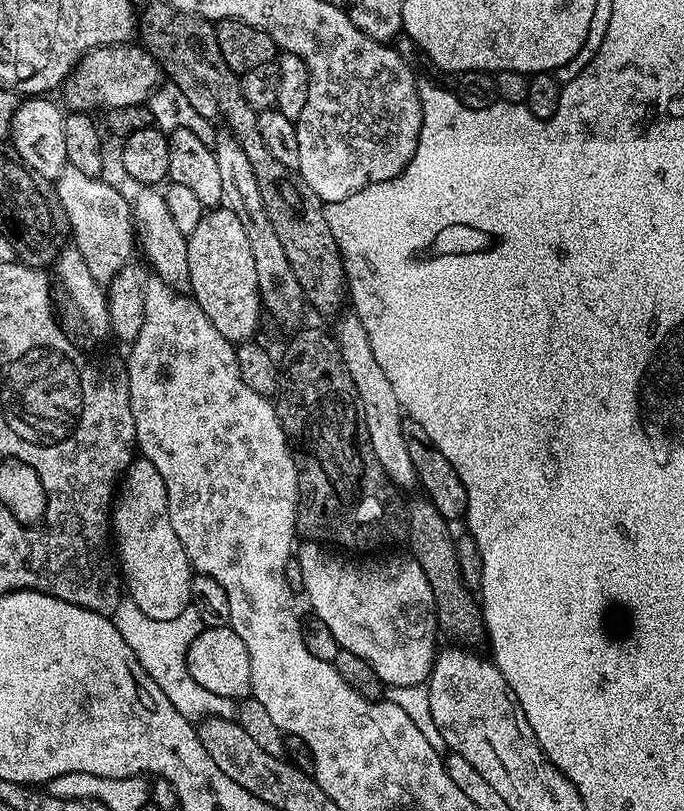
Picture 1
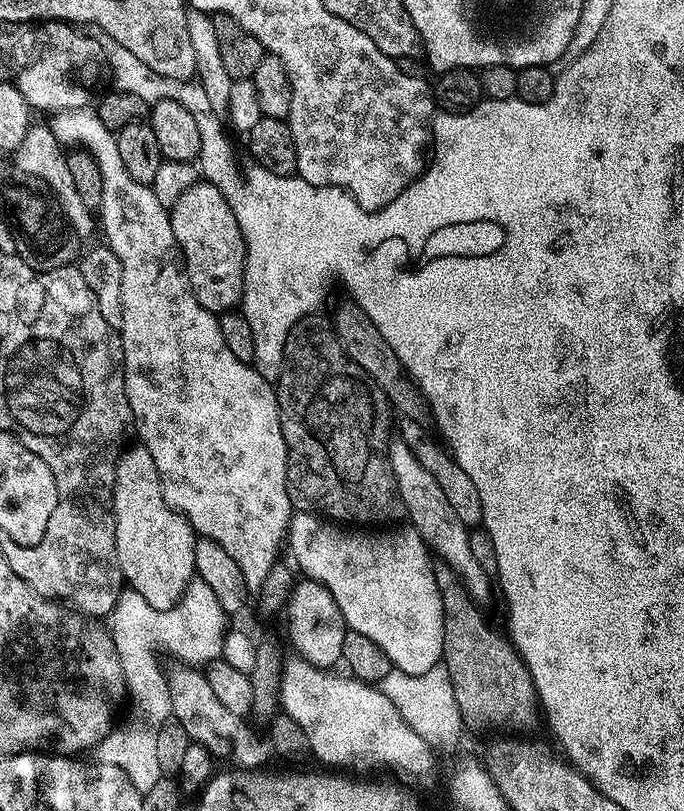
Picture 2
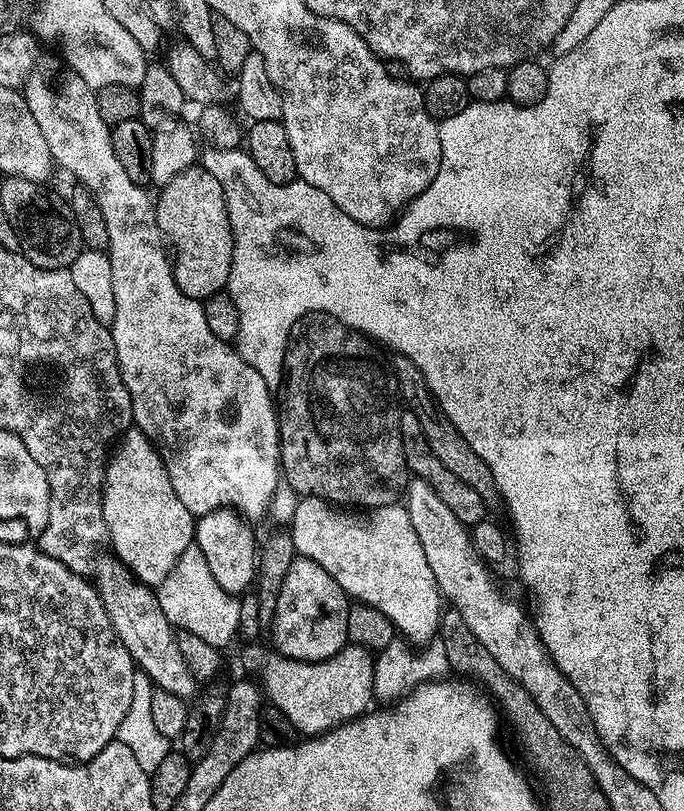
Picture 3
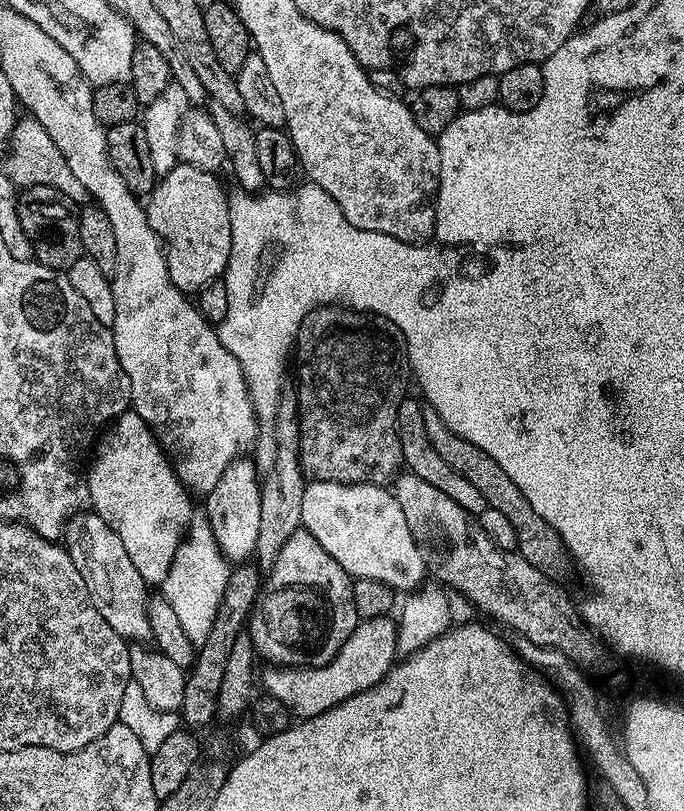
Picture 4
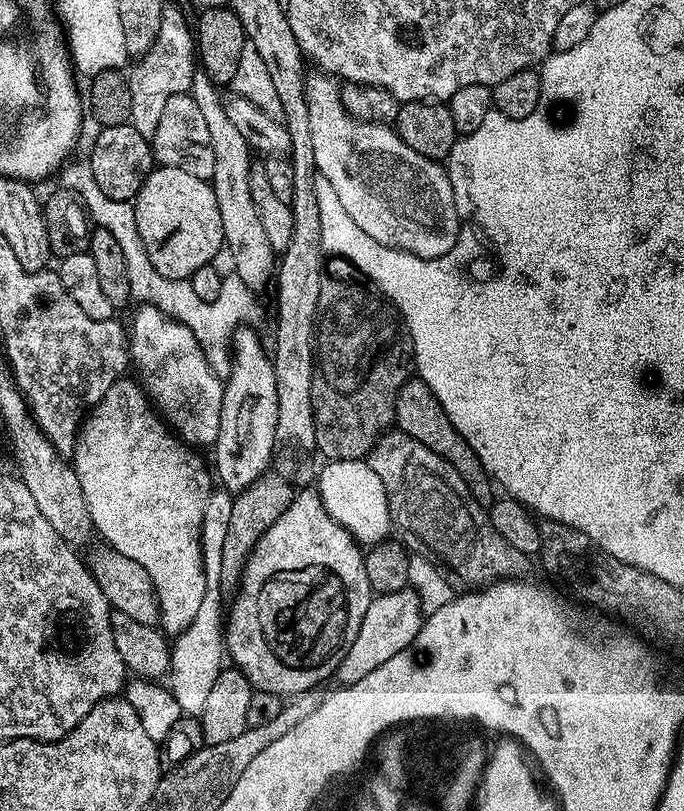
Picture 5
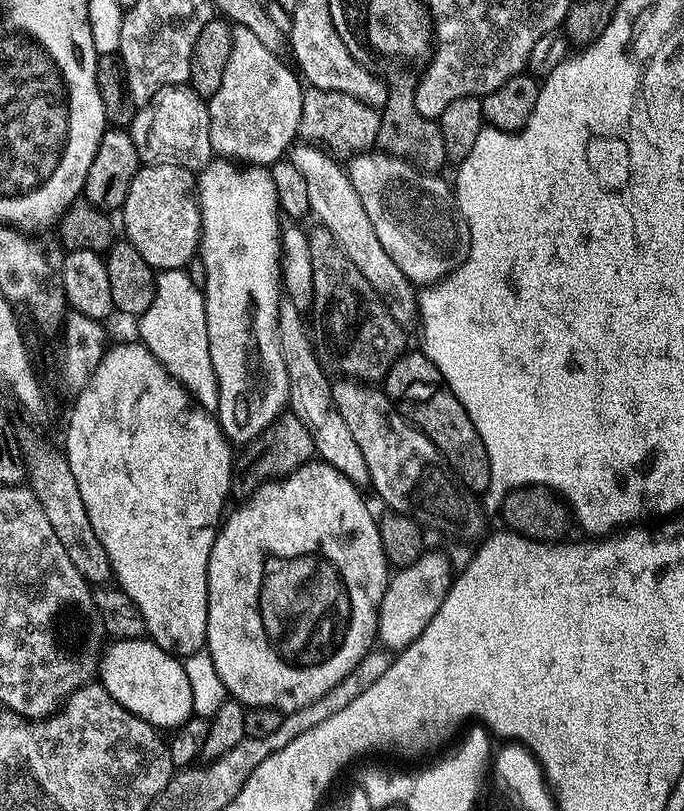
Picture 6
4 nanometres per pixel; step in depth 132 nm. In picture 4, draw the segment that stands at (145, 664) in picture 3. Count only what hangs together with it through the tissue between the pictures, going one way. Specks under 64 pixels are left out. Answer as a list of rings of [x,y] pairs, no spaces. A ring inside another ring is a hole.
[[[85,510],[65,524],[62,544],[74,566],[78,566],[82,582],[86,582],[90,602],[94,602],[98,614],[102,614],[102,618],[110,622],[110,630],[114,630],[129,642],[151,641],[152,631],[148,617],[149,585],[142,578],[142,574],[138,574],[134,562],[130,562],[130,554],[126,554],[122,538],[114,534],[112,527],[96,515],[95,511]]]

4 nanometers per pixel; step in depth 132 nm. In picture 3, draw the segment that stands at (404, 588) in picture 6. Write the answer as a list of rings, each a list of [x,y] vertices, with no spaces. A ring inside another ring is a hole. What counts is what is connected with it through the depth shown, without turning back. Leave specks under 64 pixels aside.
[[[348,643],[338,654],[326,660],[310,663],[306,660],[290,659],[289,656],[268,654],[264,657],[264,664],[260,676],[264,680],[262,690],[269,703],[286,715],[293,722],[297,733],[306,738],[324,735],[332,728],[340,727],[363,715],[373,703],[373,655],[364,647]]]

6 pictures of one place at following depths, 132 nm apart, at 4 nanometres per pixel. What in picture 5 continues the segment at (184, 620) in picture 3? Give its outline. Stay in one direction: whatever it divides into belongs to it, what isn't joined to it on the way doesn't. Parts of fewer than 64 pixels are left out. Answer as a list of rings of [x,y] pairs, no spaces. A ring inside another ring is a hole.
[[[213,487],[202,514],[202,530],[200,545],[202,546],[202,566],[206,574],[206,594],[202,597],[202,607],[186,630],[171,641],[172,667],[170,669],[170,691],[178,701],[181,713],[186,716],[199,717],[205,709],[210,690],[217,681],[222,668],[226,664],[226,645],[222,629],[222,608],[220,612],[220,579],[222,578],[222,546],[226,546],[226,529],[230,527],[230,510],[233,493],[223,487]]]

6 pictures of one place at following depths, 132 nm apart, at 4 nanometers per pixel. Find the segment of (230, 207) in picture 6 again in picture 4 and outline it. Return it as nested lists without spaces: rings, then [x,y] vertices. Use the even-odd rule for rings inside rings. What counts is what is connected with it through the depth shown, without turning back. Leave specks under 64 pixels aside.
[[[241,458],[234,461],[230,466],[226,466],[222,478],[218,478],[218,486],[214,486],[214,490],[206,494],[205,500],[208,501],[202,504],[202,510],[210,522],[210,530],[214,530],[214,538],[229,562],[247,561],[256,550],[262,493],[256,471],[257,465],[251,459]]]

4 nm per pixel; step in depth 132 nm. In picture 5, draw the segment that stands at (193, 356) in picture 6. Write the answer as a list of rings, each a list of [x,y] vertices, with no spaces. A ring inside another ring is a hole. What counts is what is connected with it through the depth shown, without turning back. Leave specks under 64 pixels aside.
[[[73,159],[65,163],[59,169],[59,187],[64,190],[71,190],[80,197],[84,211],[88,214],[88,219],[93,225],[102,230],[110,230],[114,234],[114,239],[118,241],[118,246],[122,254],[126,254],[126,278],[130,278],[130,290],[132,300],[153,304],[158,310],[162,310],[166,315],[173,316],[178,322],[182,322],[198,338],[198,346],[206,354],[206,362],[218,374],[223,373],[230,364],[230,345],[232,336],[235,335],[238,322],[252,322],[256,316],[256,296],[257,293],[251,288],[247,288],[235,274],[225,275],[222,294],[214,302],[202,302],[202,298],[197,298],[190,290],[188,280],[171,280],[162,278],[154,266],[150,266],[150,258],[146,258],[146,246],[142,246],[142,238],[138,234],[136,225],[136,209],[127,200],[110,198],[102,189],[98,187],[98,182],[94,182],[94,170],[90,170],[87,159]]]

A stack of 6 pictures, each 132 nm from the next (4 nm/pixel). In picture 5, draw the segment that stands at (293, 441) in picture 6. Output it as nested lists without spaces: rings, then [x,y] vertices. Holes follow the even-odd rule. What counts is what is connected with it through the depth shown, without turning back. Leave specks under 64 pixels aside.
[[[280,474],[259,476],[246,490],[235,495],[230,510],[230,527],[226,529],[226,546],[222,546],[222,578],[220,579],[220,595],[224,598],[235,597],[240,587],[240,579],[244,573],[246,562],[262,534],[282,518],[286,506],[290,506],[294,495],[293,481]]]

